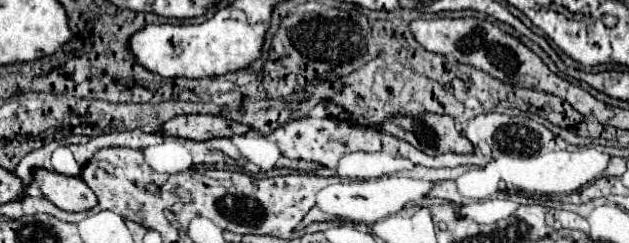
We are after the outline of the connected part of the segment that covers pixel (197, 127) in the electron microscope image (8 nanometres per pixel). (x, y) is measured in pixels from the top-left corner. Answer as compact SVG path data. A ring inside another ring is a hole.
M176 115L170 121L166 121L160 129L162 135L174 135L174 137L184 137L194 141L244 135L246 131L248 131L246 125L228 121L218 115Z

